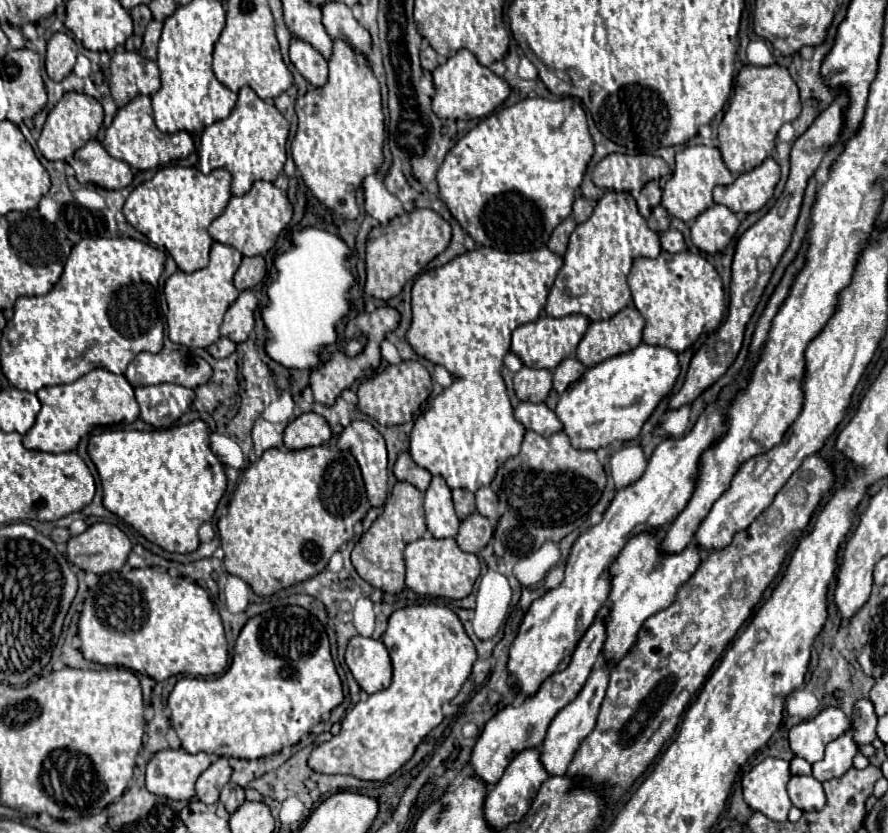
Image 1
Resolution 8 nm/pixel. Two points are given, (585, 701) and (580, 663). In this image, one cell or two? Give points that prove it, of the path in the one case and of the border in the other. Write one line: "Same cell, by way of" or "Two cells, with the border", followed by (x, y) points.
Two cells, with the border (540, 748), (555, 715), (569, 705), (571, 701), (575, 700), (579, 691), (587, 682), (591, 671), (599, 665), (599, 661), (602, 659)

